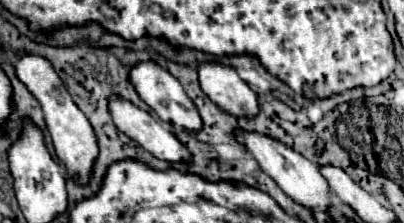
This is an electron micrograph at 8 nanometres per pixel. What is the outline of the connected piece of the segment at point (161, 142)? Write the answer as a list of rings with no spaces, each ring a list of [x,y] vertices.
[[[112,94],[108,98],[108,110],[116,128],[130,136],[134,142],[138,142],[156,158],[168,162],[190,160],[188,148],[172,132],[162,128],[146,110],[138,108],[130,100]]]

